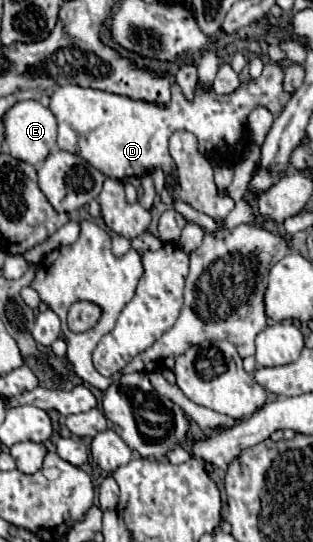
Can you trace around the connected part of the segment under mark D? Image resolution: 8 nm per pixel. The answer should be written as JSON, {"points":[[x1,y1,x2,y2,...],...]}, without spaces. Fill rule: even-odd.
{"points":[[266,63,258,79,242,83,238,91,230,95,216,95,214,89,204,91,200,85,196,85,194,99,188,101,180,85,174,83,170,105,154,105,98,89,64,85,52,93,50,111,58,121,58,147,86,159,106,177,122,181,128,177,148,175,154,169,162,169,166,179,170,179,176,175,176,163,168,153,168,137,174,131,192,131,198,139,200,153,206,157,218,157,218,153,224,153,226,165,234,165,242,155,242,147,246,147,250,139,250,111,256,107,266,107,272,115,278,115,292,97,282,89,282,81,284,65]]}

